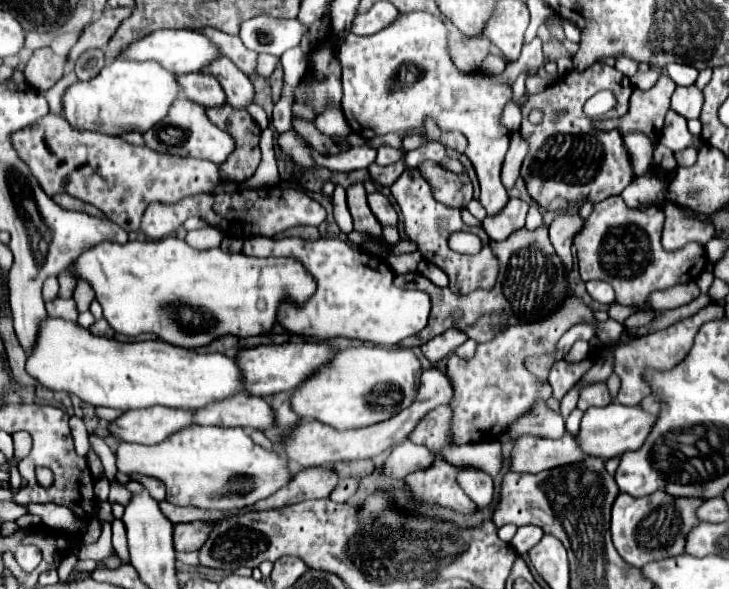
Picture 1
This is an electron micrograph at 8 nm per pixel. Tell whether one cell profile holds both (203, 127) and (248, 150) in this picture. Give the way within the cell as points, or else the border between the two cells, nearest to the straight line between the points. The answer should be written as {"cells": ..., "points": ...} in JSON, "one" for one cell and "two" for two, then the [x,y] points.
{"cells":"two","points":[[205,108],[206,115],[210,118],[210,121],[213,121],[214,125],[226,130],[226,133],[233,137],[234,150],[226,161]]}

